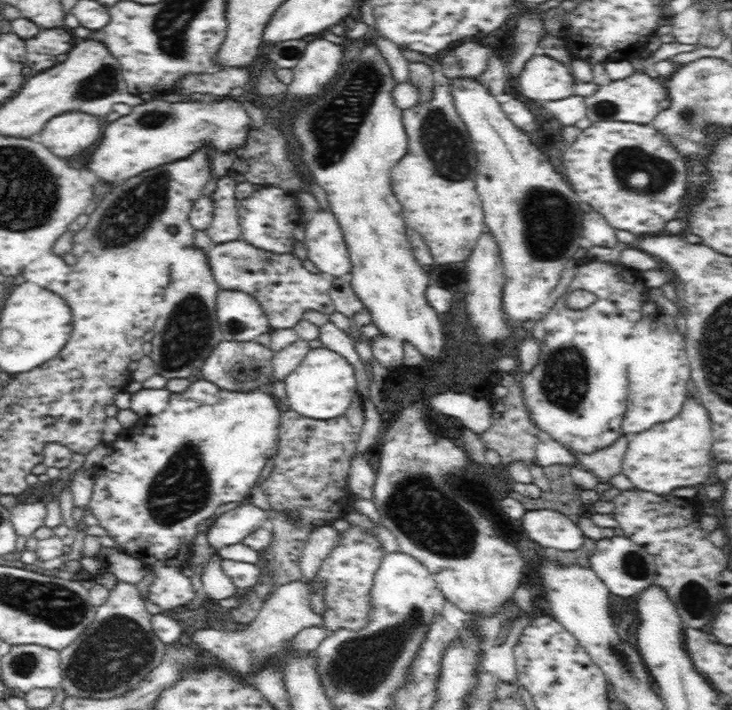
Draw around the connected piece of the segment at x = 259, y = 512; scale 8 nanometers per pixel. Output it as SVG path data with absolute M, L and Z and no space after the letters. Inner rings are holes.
M252 503L239 506L219 516L206 532L212 549L244 542L245 538L264 526L267 512Z

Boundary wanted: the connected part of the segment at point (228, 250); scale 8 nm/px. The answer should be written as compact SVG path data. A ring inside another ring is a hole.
M234 239L233 241L211 245L207 249L207 260L209 260L211 272L213 272L213 277L220 290L241 290L241 292L250 294L261 304L272 328L292 328L298 320L303 319L306 310L317 310L327 315L336 311L334 301L332 301L329 293L334 277L323 273L309 272L302 265L302 260L292 253L274 254L268 250L252 246L242 239Z

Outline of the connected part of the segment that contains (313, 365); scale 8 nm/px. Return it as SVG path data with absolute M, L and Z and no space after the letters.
M315 348L307 352L306 358L286 376L285 407L308 418L330 420L342 416L352 404L356 391L354 366L341 354L329 348Z

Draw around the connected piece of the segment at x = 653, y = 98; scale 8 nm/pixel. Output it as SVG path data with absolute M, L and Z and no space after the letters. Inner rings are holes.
M634 70L632 76L622 78L622 80L611 80L608 84L599 85L598 91L591 96L586 97L586 105L588 110L587 118L592 123L603 121L622 121L628 123L636 123L636 125L650 125L658 116L660 112L660 103L668 99L666 87L658 80L652 78L644 71Z

